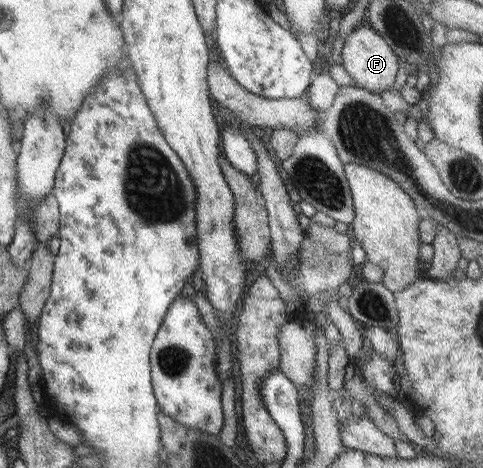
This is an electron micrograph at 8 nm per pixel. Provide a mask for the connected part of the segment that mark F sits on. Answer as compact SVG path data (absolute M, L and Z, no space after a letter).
M367 23L361 24L345 38L342 49L344 68L352 79L355 86L371 93L386 92L393 88L398 76L399 56L386 44L386 41Z

